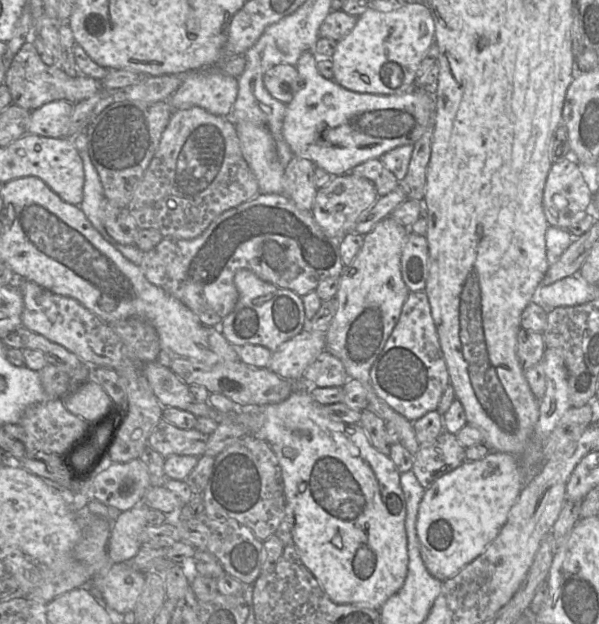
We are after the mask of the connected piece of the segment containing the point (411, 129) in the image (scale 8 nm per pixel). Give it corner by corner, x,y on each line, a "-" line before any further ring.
305,51
299,58
296,69
300,77
300,89
286,105
282,133
294,156
311,161
331,176
352,171
357,165
381,157
403,145
414,145
430,125
432,97
415,90
400,95
376,95
350,91
334,80
324,78
317,70
316,56

